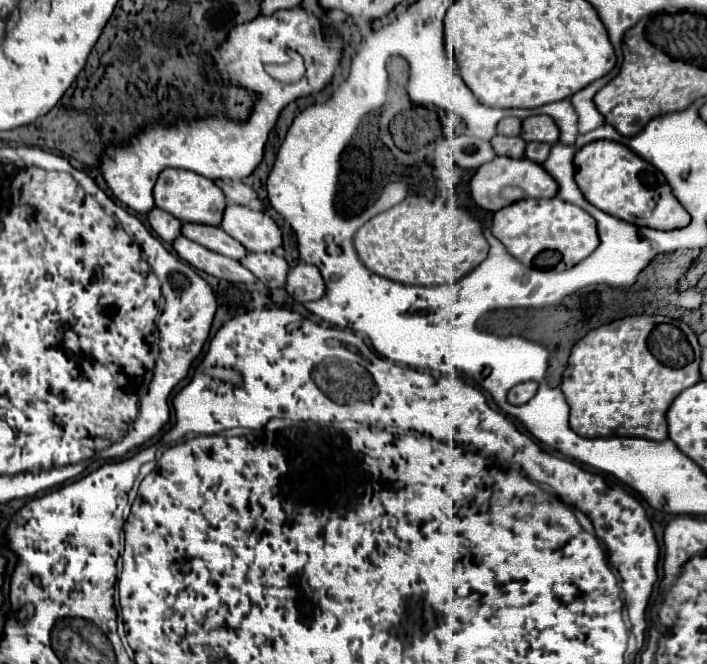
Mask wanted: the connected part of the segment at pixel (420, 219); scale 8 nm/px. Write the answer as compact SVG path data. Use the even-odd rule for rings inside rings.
M418 195L406 197L402 203L362 225L354 237L354 247L360 261L376 275L416 287L456 283L488 255L482 225L468 209L448 207L446 203L428 201Z

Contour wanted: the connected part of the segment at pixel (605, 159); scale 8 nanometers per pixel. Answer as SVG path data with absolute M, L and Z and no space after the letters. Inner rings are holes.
M606 139L592 141L576 151L574 165L580 191L594 207L602 209L604 213L652 229L680 229L690 223L688 211L672 195L664 175L622 143Z

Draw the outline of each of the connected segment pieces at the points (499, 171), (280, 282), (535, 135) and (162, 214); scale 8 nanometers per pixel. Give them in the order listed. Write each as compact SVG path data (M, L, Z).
M494 157L492 161L488 161L488 165L482 165L472 181L470 181L470 195L474 199L474 203L486 211L498 211L506 205L506 201L500 197L500 191L504 187L520 187L524 189L526 197L534 197L534 199L544 199L544 197L556 197L556 191L558 191L558 185L556 181L552 179L552 175L548 175L548 171L534 163L534 161L528 161L528 159L512 159L512 157Z
M252 253L244 257L242 265L250 269L264 285L268 287L284 287L284 279L288 273L288 263L274 253Z
M532 115L522 121L522 133L520 137L524 141L546 141L546 143L556 143L558 141L558 127L548 115Z
M154 207L152 213L148 213L148 223L158 233L158 237L162 237L166 243L172 243L180 235L182 223L174 215L170 215L168 211L162 211L158 207Z

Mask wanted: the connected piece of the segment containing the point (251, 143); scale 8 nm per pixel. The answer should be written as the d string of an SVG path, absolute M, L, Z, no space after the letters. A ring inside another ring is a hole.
M288 9L276 11L270 17L256 17L254 21L236 25L232 33L228 33L228 41L216 53L210 53L212 63L206 65L206 77L212 83L226 87L242 87L256 95L254 107L244 121L236 121L226 115L204 117L196 121L188 121L188 125L152 125L152 129L144 129L144 133L136 133L128 145L112 145L108 153L104 153L104 161L96 165L106 185L124 205L128 205L136 213L148 213L154 207L152 187L156 177L166 167L180 167L200 173L208 179L244 179L248 177L264 155L264 143L268 133L276 125L280 111L294 99L322 91L342 55L342 39L340 37L320 37L318 21L304 9ZM286 49L298 51L304 57L306 73L296 83L282 83L272 79L264 65L270 61L288 59Z

